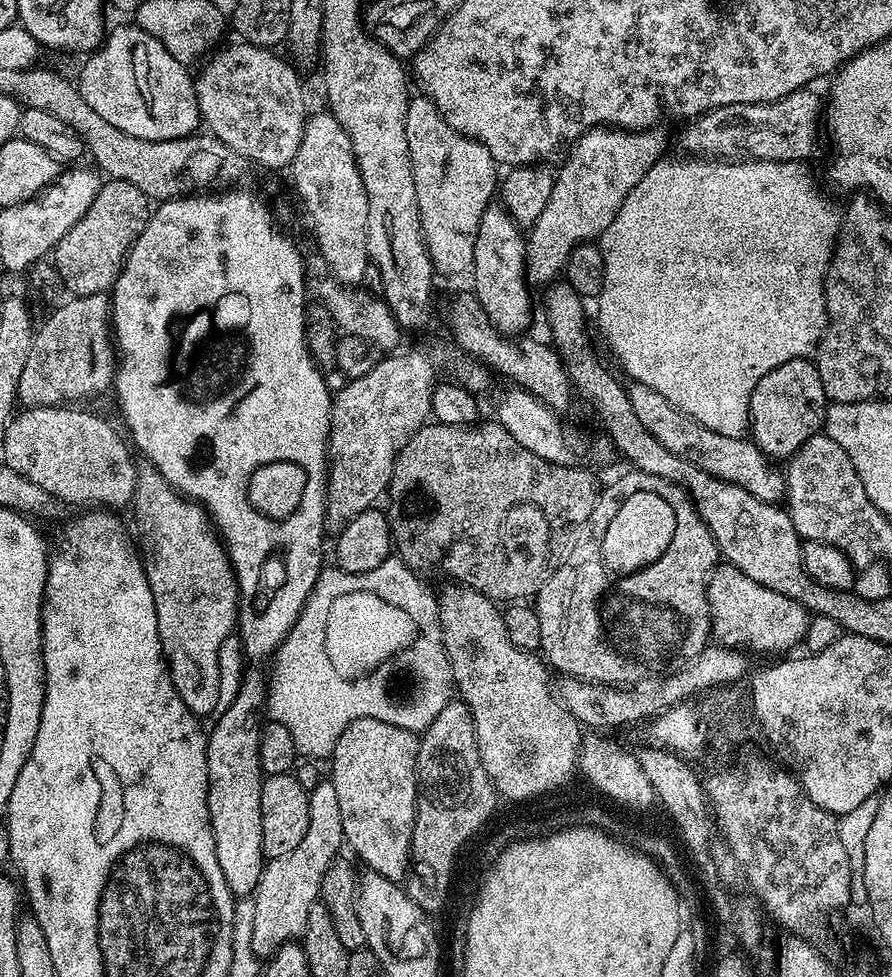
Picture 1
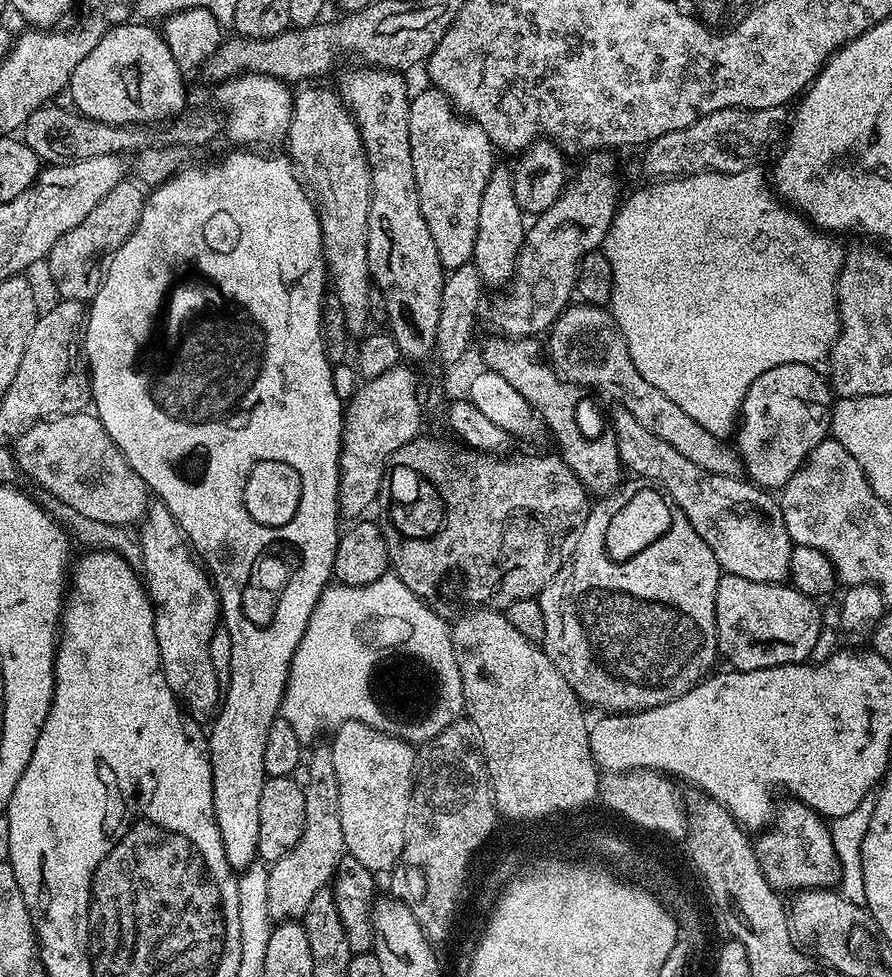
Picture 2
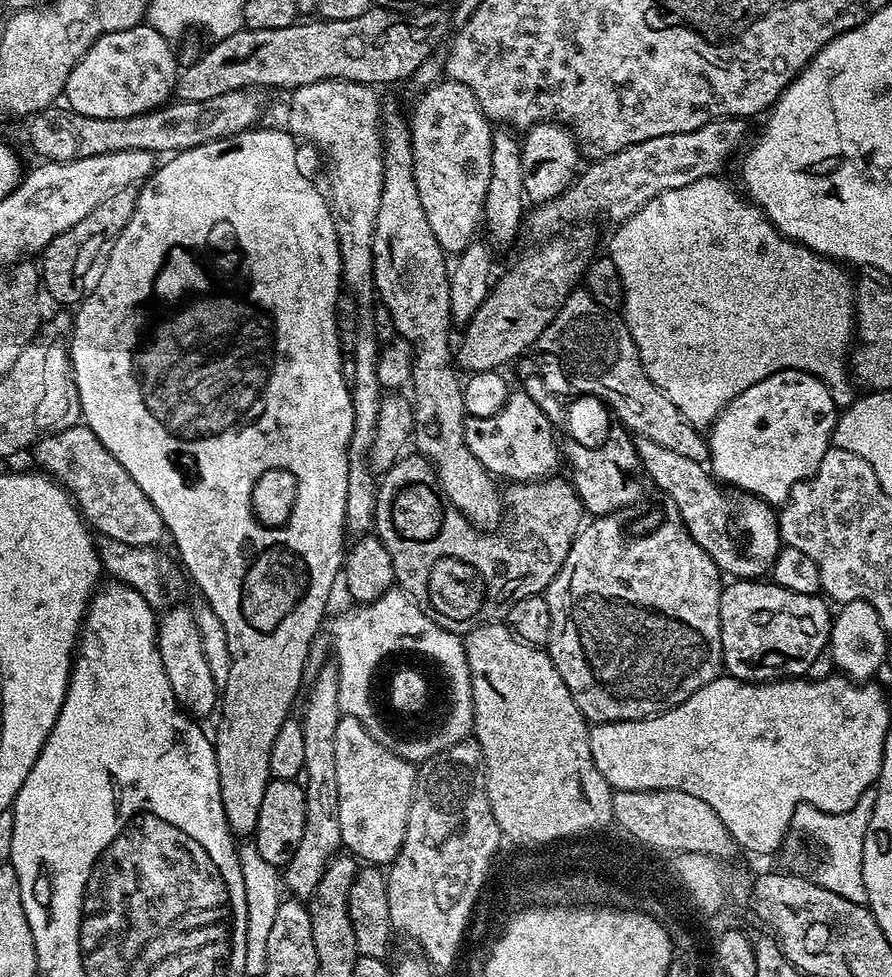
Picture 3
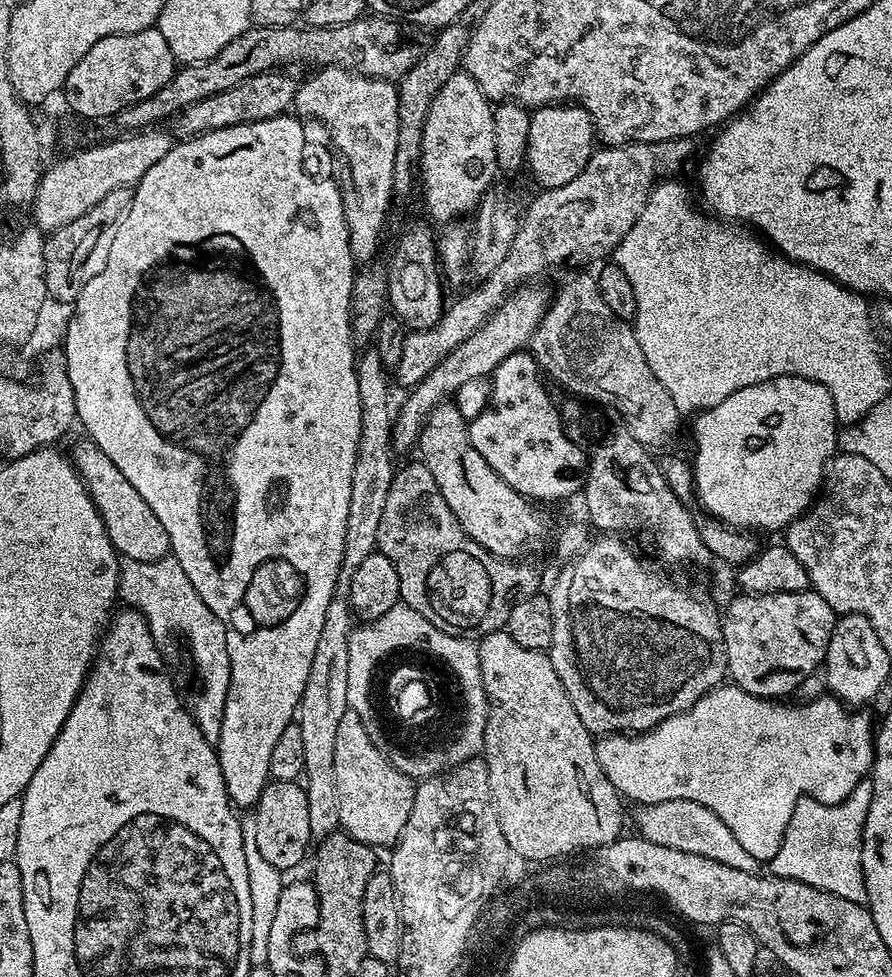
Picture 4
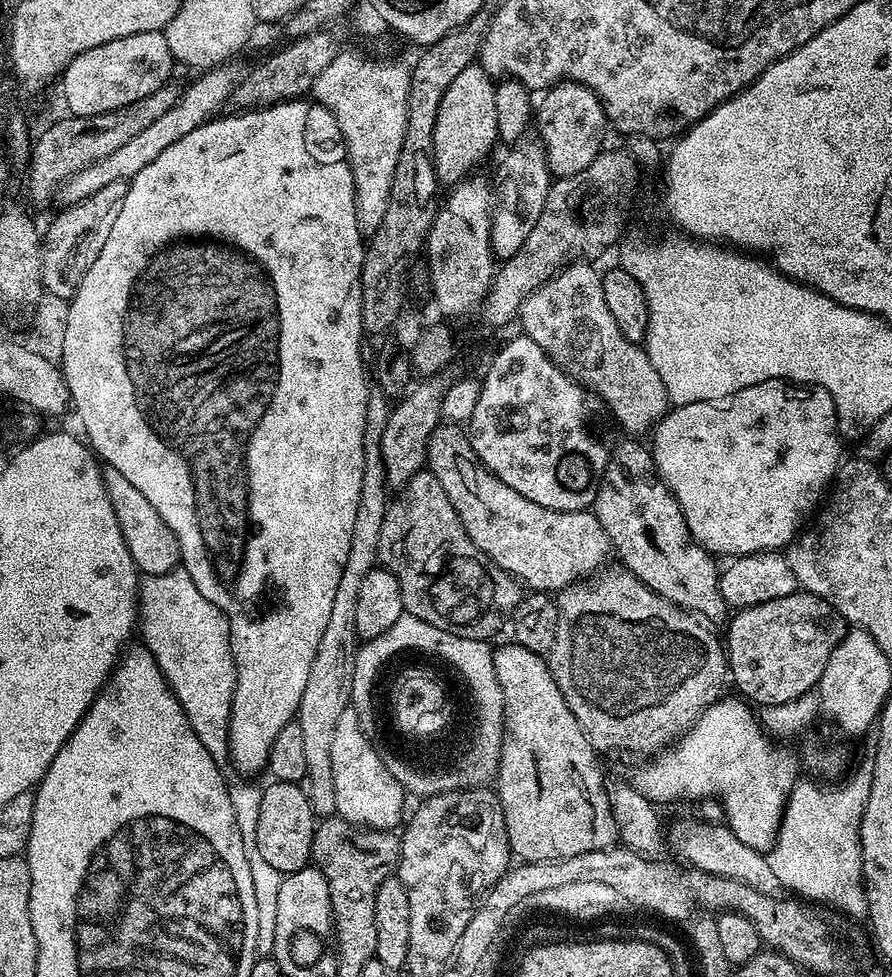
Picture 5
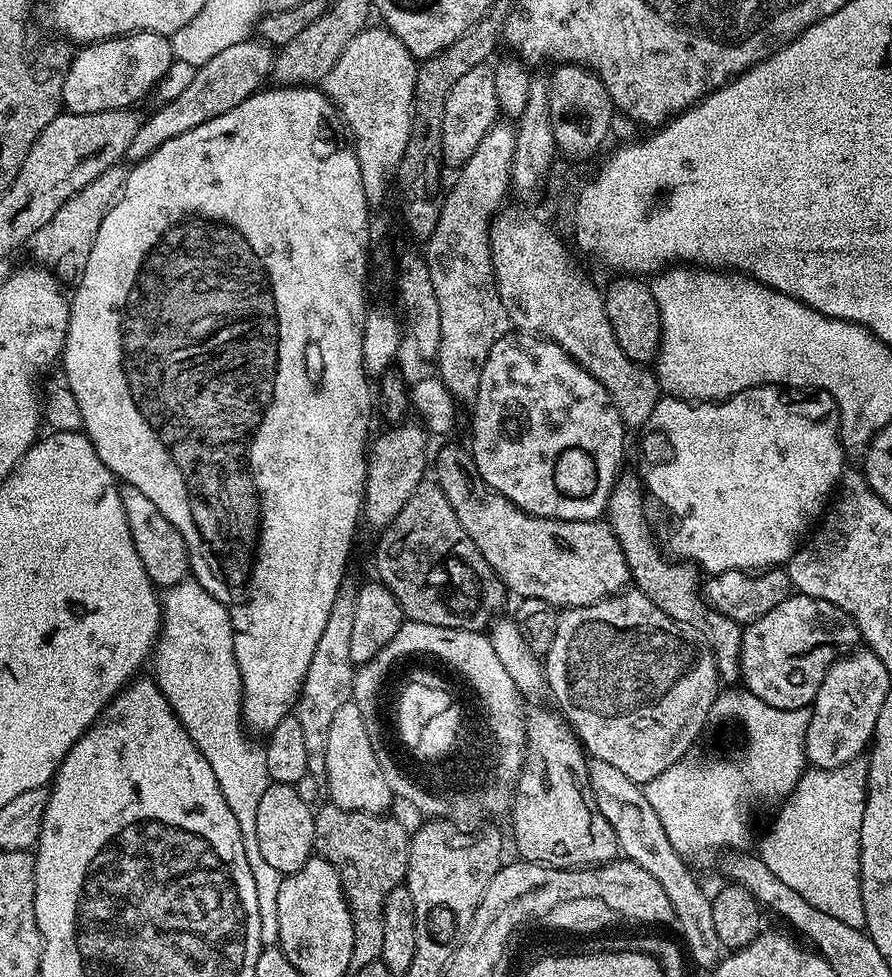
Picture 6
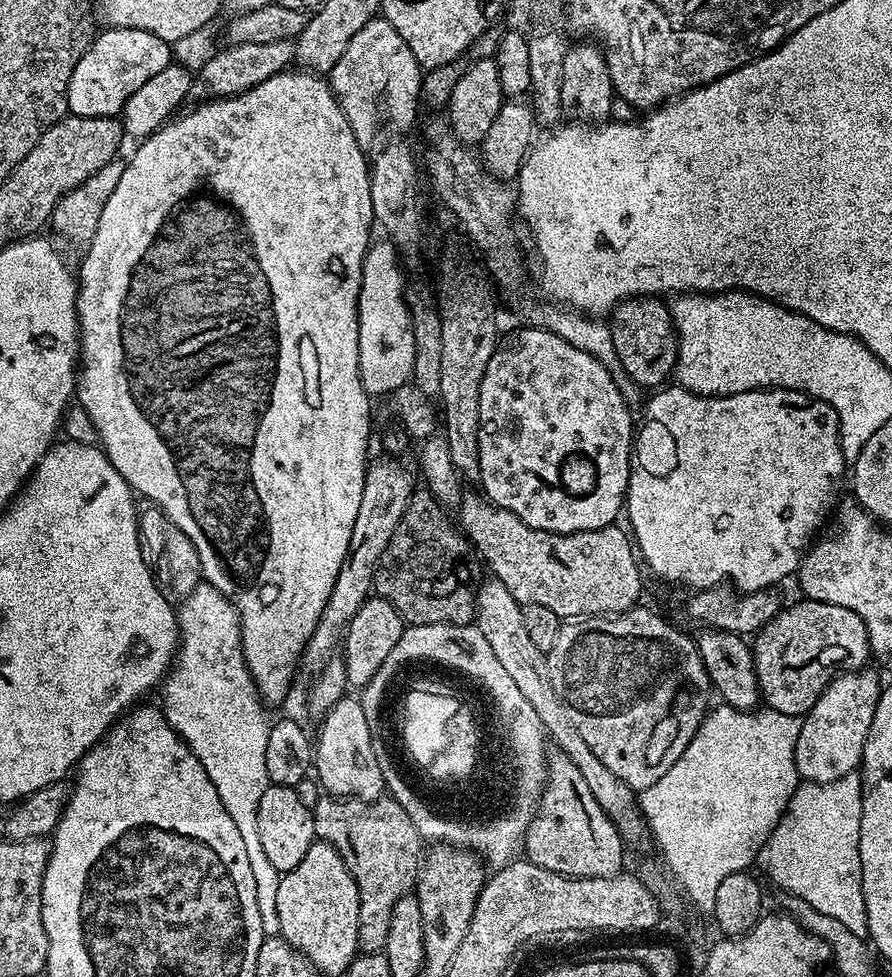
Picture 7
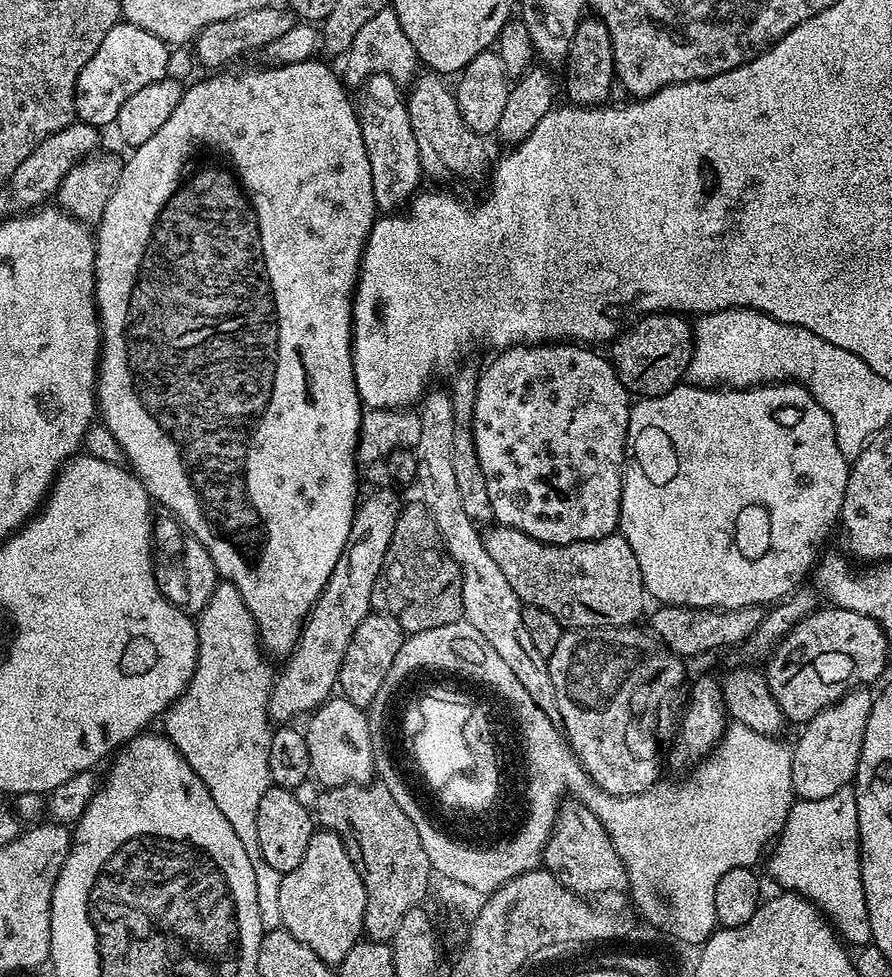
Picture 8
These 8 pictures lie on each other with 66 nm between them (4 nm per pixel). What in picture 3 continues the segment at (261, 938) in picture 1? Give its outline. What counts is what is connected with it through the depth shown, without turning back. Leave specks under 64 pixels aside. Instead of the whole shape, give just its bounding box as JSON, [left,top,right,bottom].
[282,670,342,898]

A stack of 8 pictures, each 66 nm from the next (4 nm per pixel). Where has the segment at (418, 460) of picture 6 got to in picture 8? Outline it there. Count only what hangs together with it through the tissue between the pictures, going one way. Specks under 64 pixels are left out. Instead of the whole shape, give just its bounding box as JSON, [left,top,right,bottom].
[268,487,402,722]

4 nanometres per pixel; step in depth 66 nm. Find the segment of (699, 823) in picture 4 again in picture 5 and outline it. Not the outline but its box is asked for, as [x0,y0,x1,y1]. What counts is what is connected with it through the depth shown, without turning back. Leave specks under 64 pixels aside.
[666,823,781,896]

